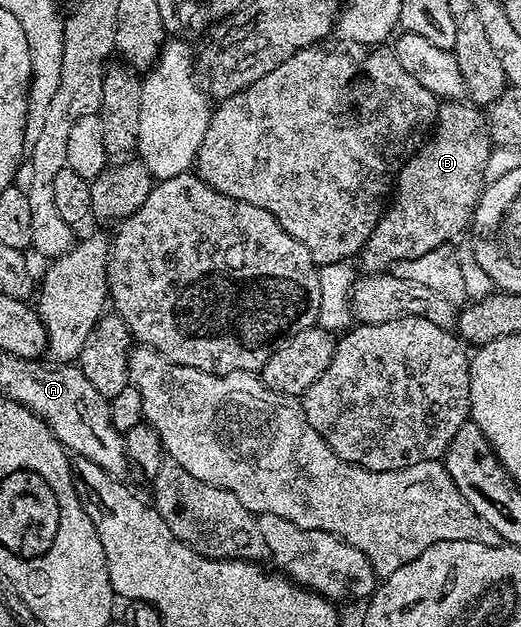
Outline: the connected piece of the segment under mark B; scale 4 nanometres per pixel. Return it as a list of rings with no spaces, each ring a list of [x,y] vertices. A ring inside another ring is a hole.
[[[463,99],[440,100],[435,119],[433,132],[403,164],[403,170],[399,172],[393,186],[393,196],[389,204],[357,254],[357,262],[359,261],[364,274],[386,273],[389,267],[394,267],[399,261],[417,259],[417,255],[426,255],[437,247],[454,242],[454,237],[462,229],[464,232],[471,224],[471,218],[475,216],[475,208],[485,188],[483,176],[487,173],[487,164],[490,163],[493,152],[486,112]]]

